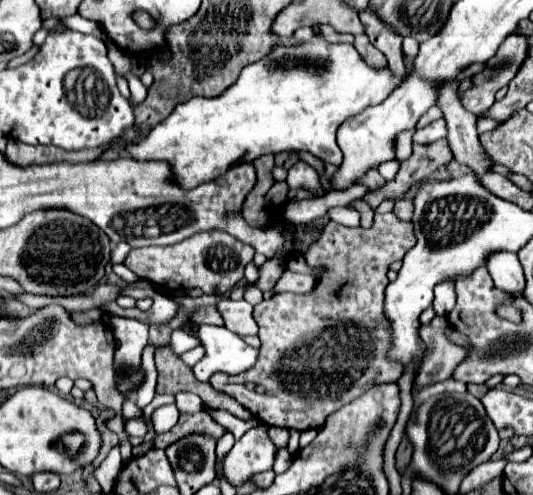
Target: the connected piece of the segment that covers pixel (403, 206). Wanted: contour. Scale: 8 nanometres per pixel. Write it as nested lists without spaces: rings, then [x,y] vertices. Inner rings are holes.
[[[401,199],[395,202],[393,213],[401,220],[410,220],[413,215],[414,205],[411,199]]]

